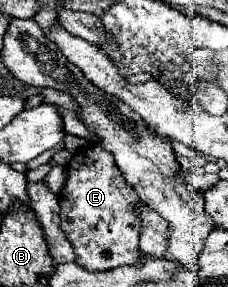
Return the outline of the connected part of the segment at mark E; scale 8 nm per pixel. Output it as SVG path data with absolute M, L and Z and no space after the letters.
M94 144L88 146L72 156L66 164L66 186L58 194L60 200L60 230L66 234L68 242L74 248L76 262L86 270L112 270L116 266L138 262L140 258L140 232L142 232L142 218L136 214L136 206L144 204L136 190L126 182L124 174L114 162L114 156L106 152L102 146Z

